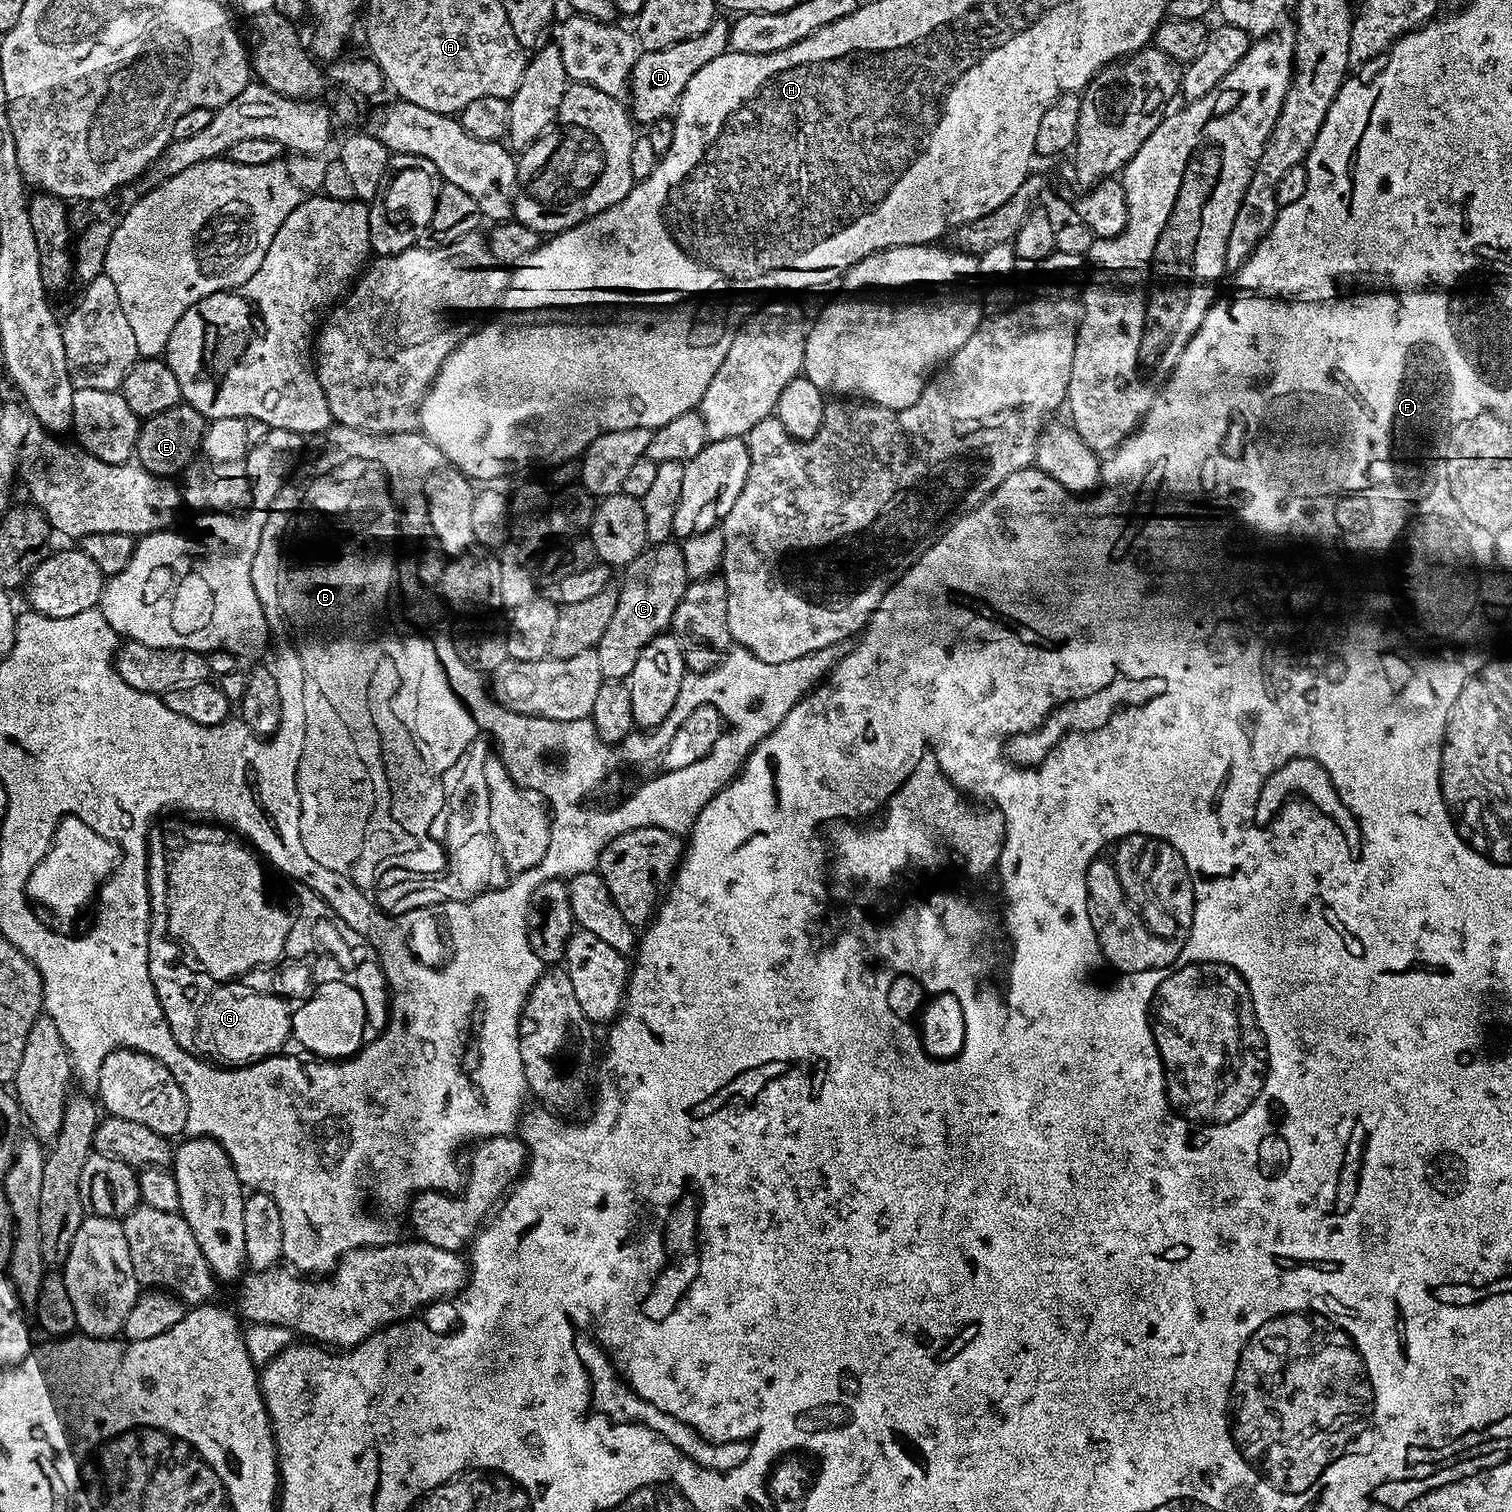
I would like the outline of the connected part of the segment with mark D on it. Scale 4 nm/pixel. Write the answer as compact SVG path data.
M717 18L700 36L678 42L674 46L666 46L653 52L641 51L634 62L630 81L630 115L637 125L649 126L664 117L675 113L680 95L686 90L686 82L706 66L706 62L714 62L722 53L729 51L729 21Z

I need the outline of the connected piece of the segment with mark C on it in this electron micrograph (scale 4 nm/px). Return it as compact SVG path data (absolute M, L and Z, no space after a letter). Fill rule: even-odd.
M676 542L645 547L623 572L625 584L619 585L614 618L610 618L606 634L602 634L594 649L605 680L624 680L631 676L634 662L638 662L638 654L642 654L645 646L671 625L674 610L690 583L682 547Z

